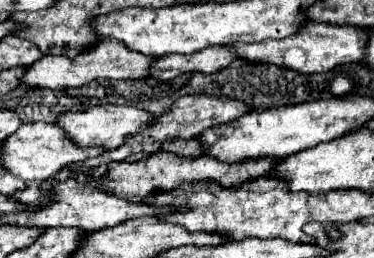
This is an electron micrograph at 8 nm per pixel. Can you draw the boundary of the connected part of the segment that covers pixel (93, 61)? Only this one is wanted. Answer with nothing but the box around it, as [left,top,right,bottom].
[26,38,156,90]

